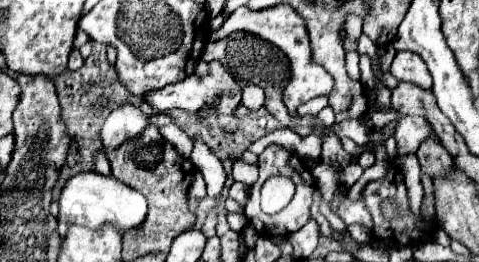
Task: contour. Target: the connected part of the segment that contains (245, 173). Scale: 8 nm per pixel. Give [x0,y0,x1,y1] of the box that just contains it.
[233,160,257,186]

